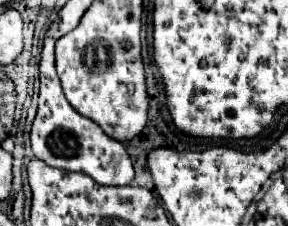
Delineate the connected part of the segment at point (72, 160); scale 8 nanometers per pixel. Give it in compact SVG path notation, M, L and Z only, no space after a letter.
M56 19L54 23L56 27L46 31L40 59L40 99L38 113L30 131L32 153L52 167L86 173L100 185L130 185L134 181L134 167L126 147L100 131L100 125L96 125L92 119L80 117L62 93L60 79L54 69L54 43L68 33L68 19L64 19L64 23Z

